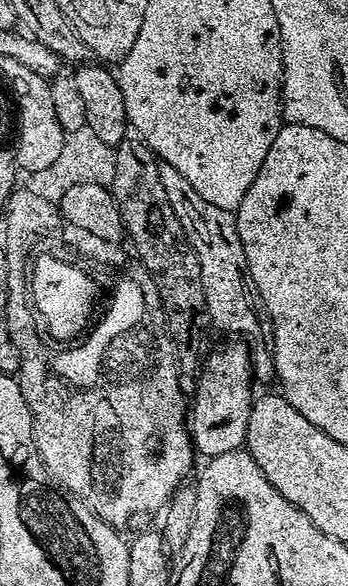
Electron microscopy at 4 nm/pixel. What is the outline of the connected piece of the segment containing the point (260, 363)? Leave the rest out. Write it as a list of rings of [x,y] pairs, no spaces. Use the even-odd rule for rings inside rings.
[[[162,163],[159,164],[158,170],[160,171],[160,183],[164,183],[164,195],[168,195],[168,203],[172,203],[172,211],[176,211],[176,219],[180,219],[180,227],[184,227],[184,235],[188,239],[192,251],[196,251],[196,259],[200,259],[200,272],[206,300],[205,316],[210,316],[211,323],[220,332],[230,333],[226,335],[237,335],[245,341],[250,351],[253,376],[257,380],[259,377],[262,381],[271,380],[273,382],[276,374],[270,315],[266,312],[266,305],[262,302],[262,297],[258,294],[256,283],[250,274],[248,259],[244,255],[244,247],[240,243],[237,216],[231,210],[216,207],[216,203],[208,203],[208,199],[204,199],[204,195],[200,195],[200,191],[196,191],[196,187],[192,187],[192,183],[188,183],[188,179],[184,179],[184,175],[180,171],[176,171],[176,167]]]

